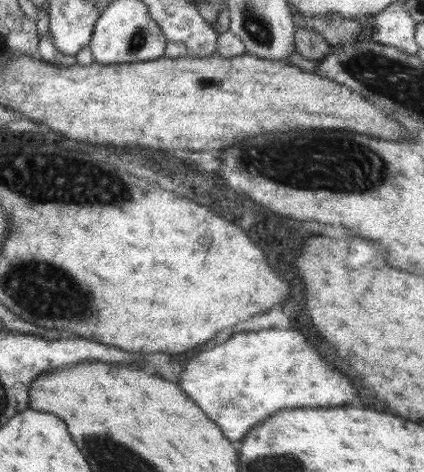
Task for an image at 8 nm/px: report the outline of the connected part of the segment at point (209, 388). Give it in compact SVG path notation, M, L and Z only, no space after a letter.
M259 330L259 332L239 332L227 342L217 344L211 350L199 352L178 366L178 386L217 426L221 427L227 439L237 443L253 426L259 426L265 418L280 410L291 408L308 409L315 407L341 407L358 396L353 380L343 376L335 366L323 360L323 356L313 350L307 338L299 330Z

